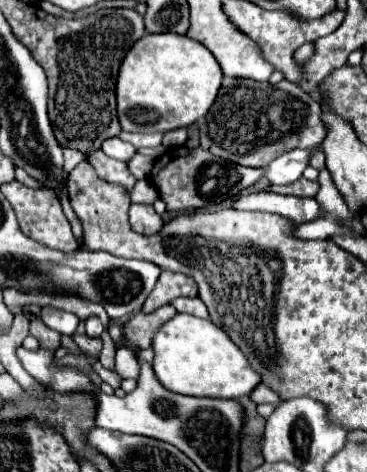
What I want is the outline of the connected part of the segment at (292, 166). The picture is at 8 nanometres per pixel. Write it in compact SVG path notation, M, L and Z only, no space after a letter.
M290 150L268 164L266 176L272 184L292 184L302 176L304 168L310 164L312 154L314 150Z

